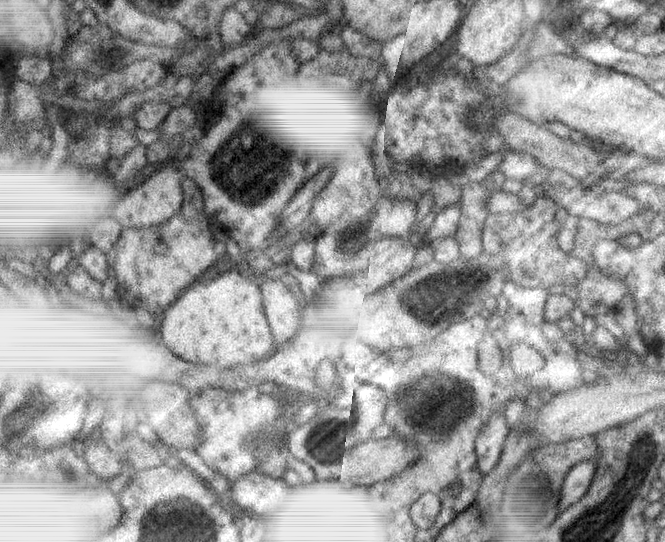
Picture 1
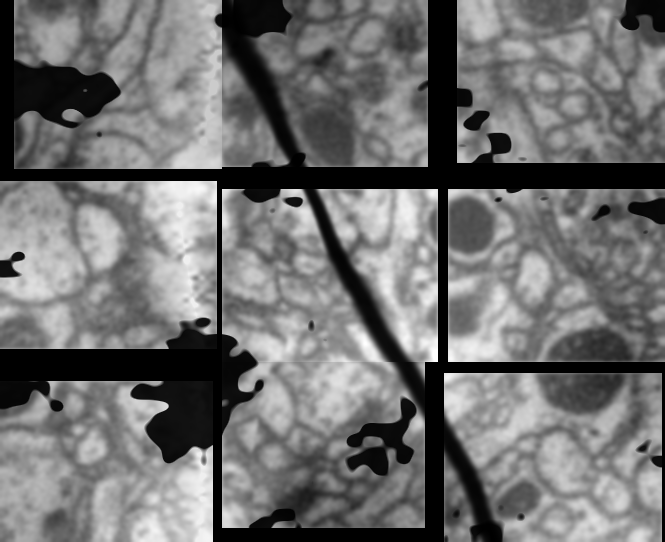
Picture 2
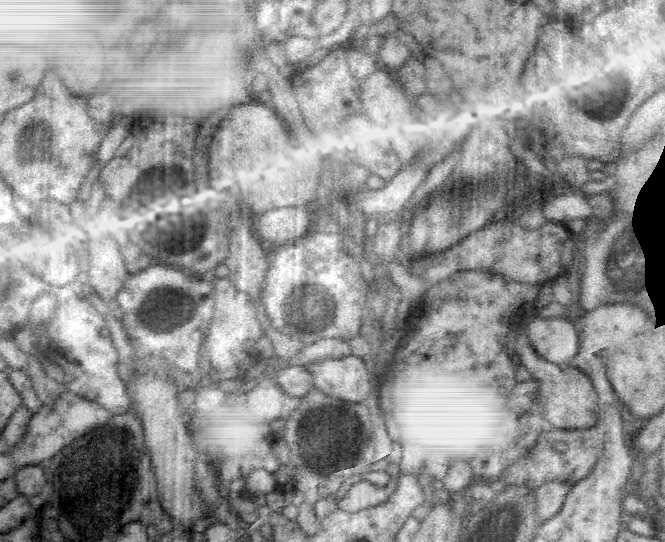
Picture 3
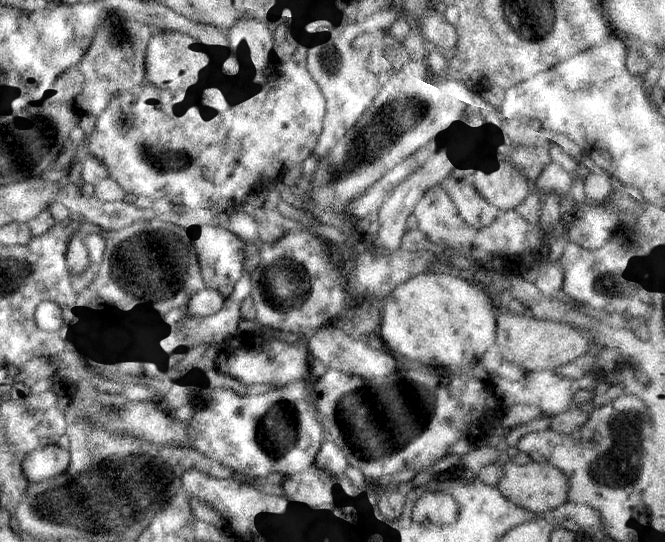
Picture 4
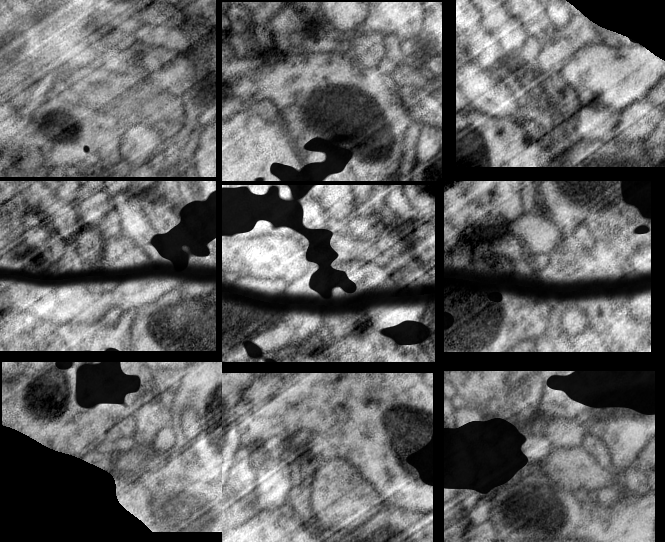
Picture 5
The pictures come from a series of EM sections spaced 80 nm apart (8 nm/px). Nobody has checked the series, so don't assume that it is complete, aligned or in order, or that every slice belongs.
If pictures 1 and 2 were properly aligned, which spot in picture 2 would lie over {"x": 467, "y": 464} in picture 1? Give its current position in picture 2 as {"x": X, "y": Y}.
{"x": 521, "y": 69}

